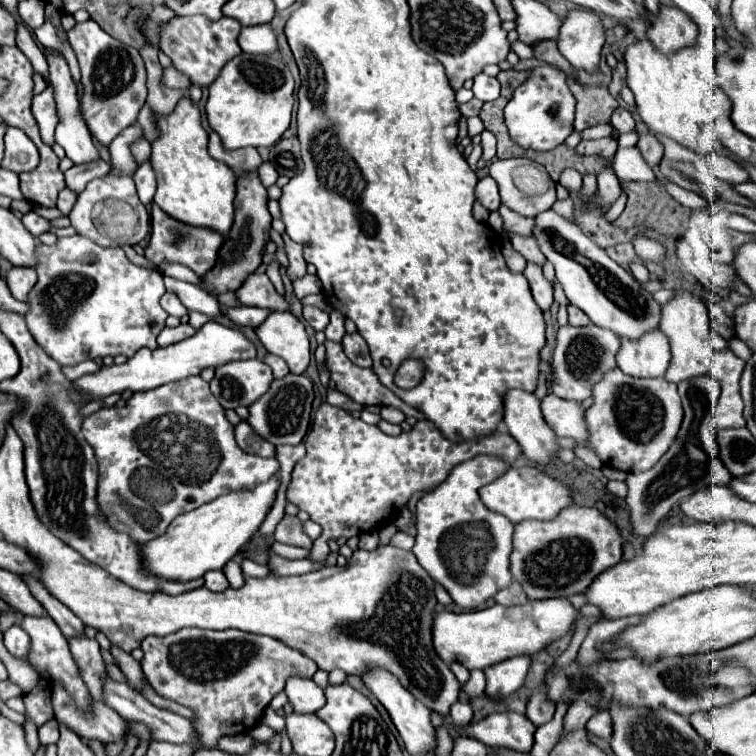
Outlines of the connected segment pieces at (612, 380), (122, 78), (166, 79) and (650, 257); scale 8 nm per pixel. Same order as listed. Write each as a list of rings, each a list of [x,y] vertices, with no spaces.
[[[619,368],[593,386],[593,404],[587,408],[591,448],[605,466],[623,472],[643,472],[659,462],[675,440],[683,420],[677,386],[665,378],[627,378]]]
[[[87,20],[77,24],[67,32],[73,50],[77,52],[81,66],[81,84],[83,96],[79,100],[81,118],[85,120],[91,136],[99,144],[111,144],[119,130],[135,124],[141,106],[147,100],[147,74],[145,64],[135,48],[125,46],[123,42],[111,38],[97,22]]]
[[[169,66],[169,68],[163,68],[163,86],[189,88],[191,82],[187,82],[187,78],[183,78],[183,74],[177,74],[177,70],[173,66]]]
[[[635,238],[633,246],[635,246],[635,252],[645,262],[661,262],[663,256],[665,256],[665,248],[659,242],[653,242],[649,238]]]

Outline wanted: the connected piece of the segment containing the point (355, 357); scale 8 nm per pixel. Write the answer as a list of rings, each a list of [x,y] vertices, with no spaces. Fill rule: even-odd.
[[[359,332],[345,334],[343,340],[341,340],[341,346],[343,346],[345,356],[351,362],[355,362],[357,366],[361,366],[361,368],[369,368],[371,366],[371,356],[369,356],[369,350],[367,350],[367,344],[361,338]]]

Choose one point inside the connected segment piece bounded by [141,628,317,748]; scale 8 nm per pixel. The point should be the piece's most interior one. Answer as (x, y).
(228, 678)

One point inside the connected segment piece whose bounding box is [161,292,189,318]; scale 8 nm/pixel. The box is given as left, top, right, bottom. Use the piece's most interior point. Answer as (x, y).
(170, 302)

